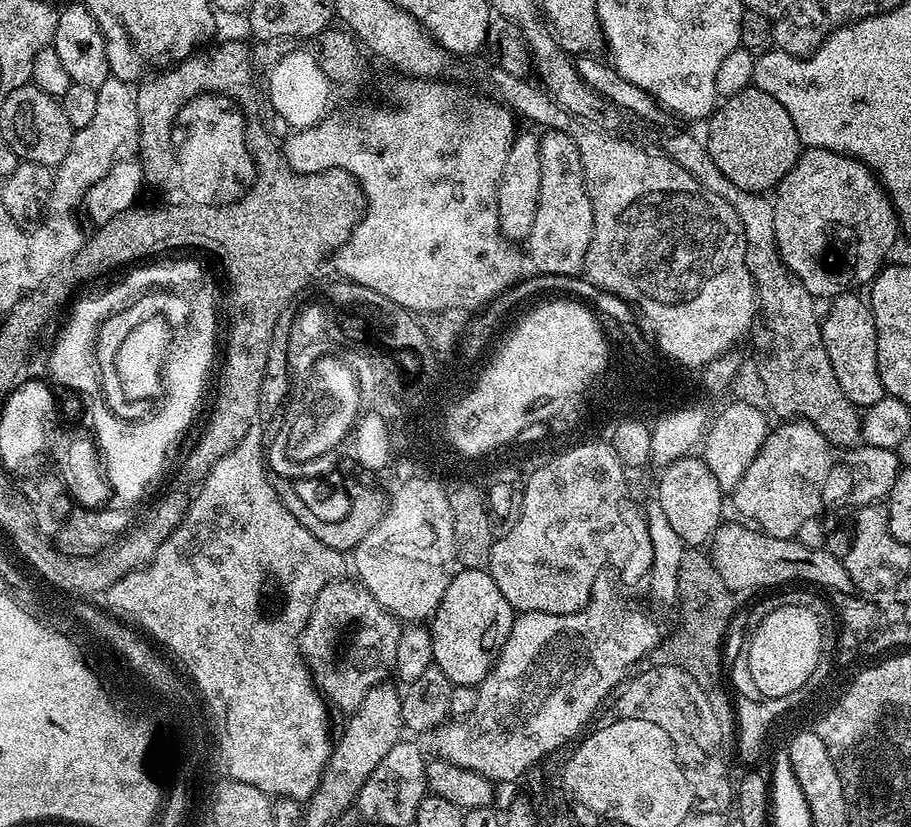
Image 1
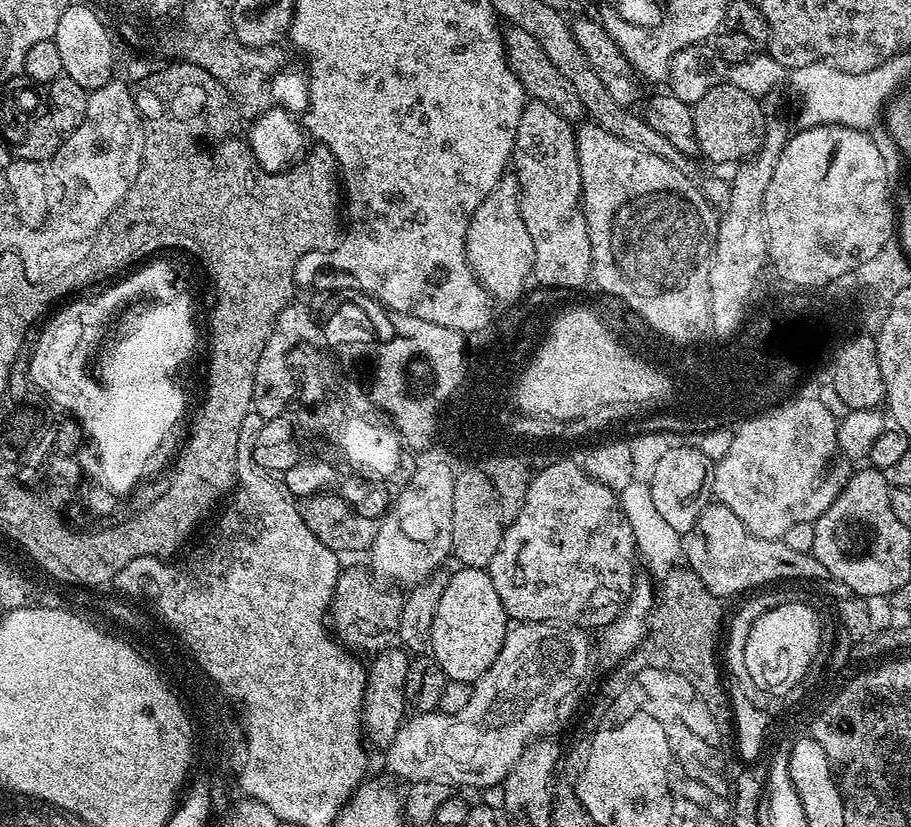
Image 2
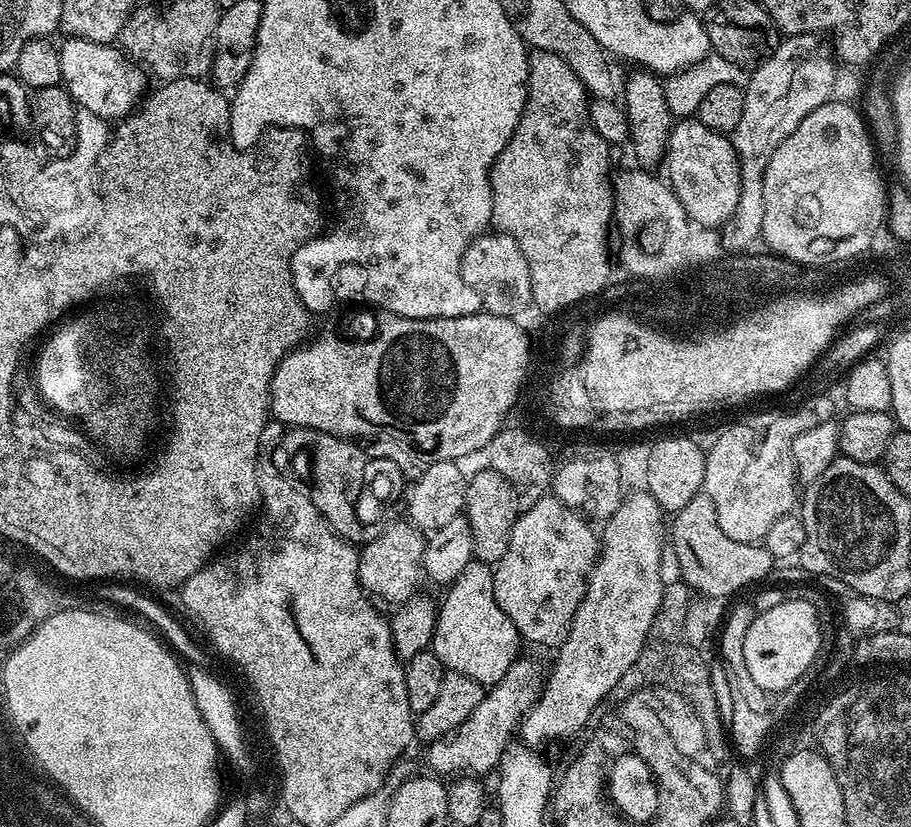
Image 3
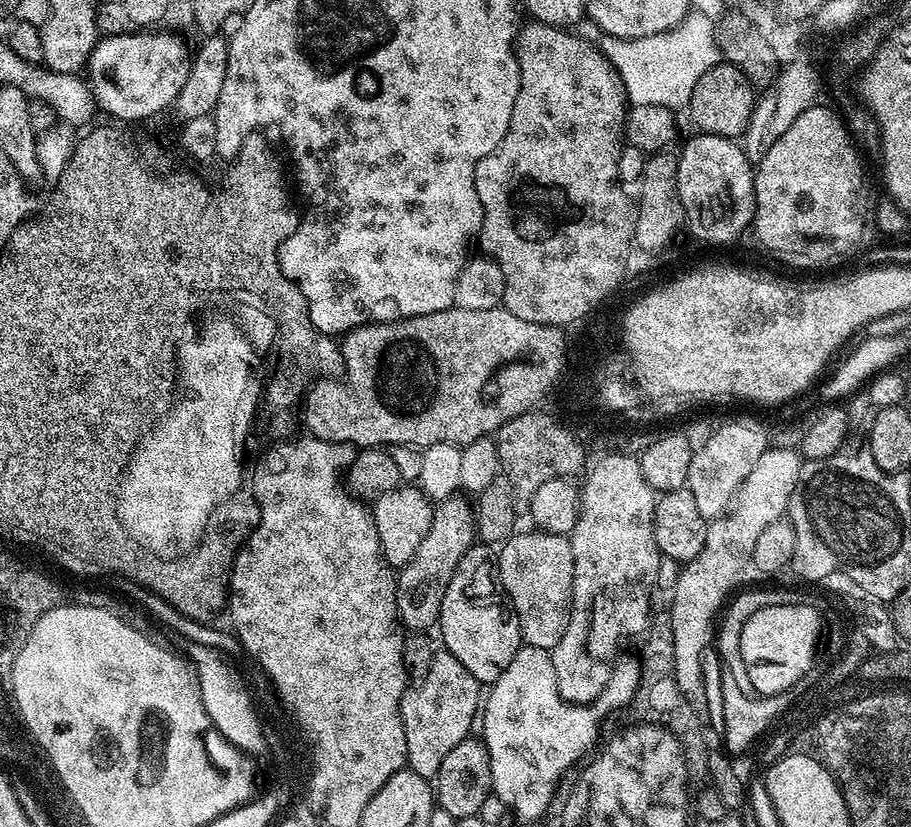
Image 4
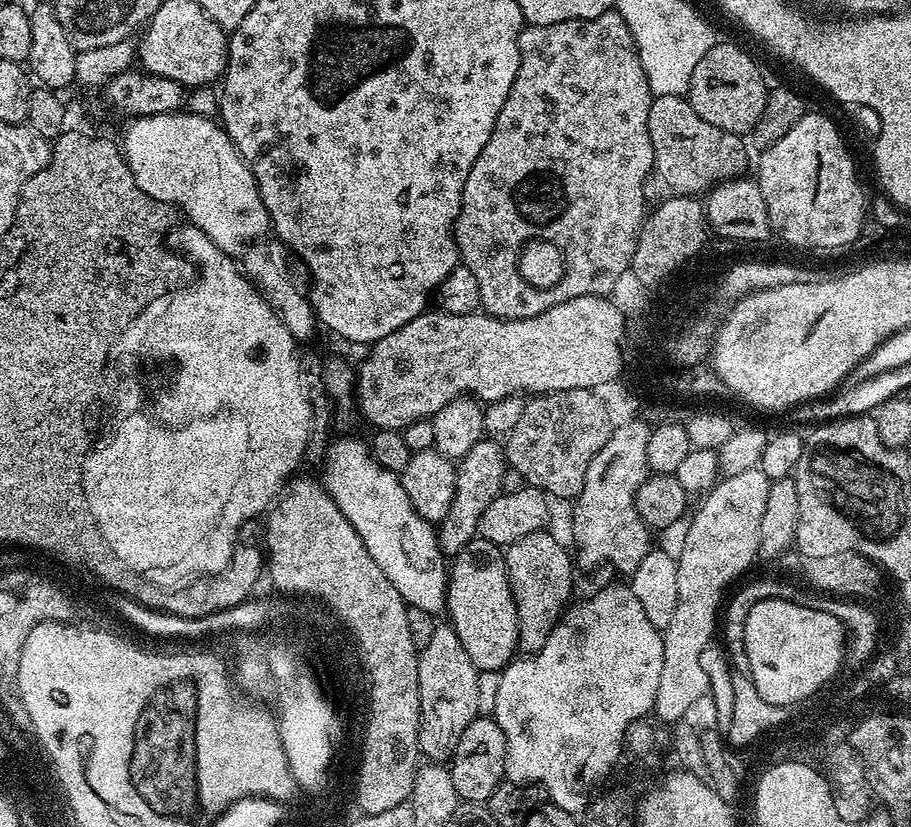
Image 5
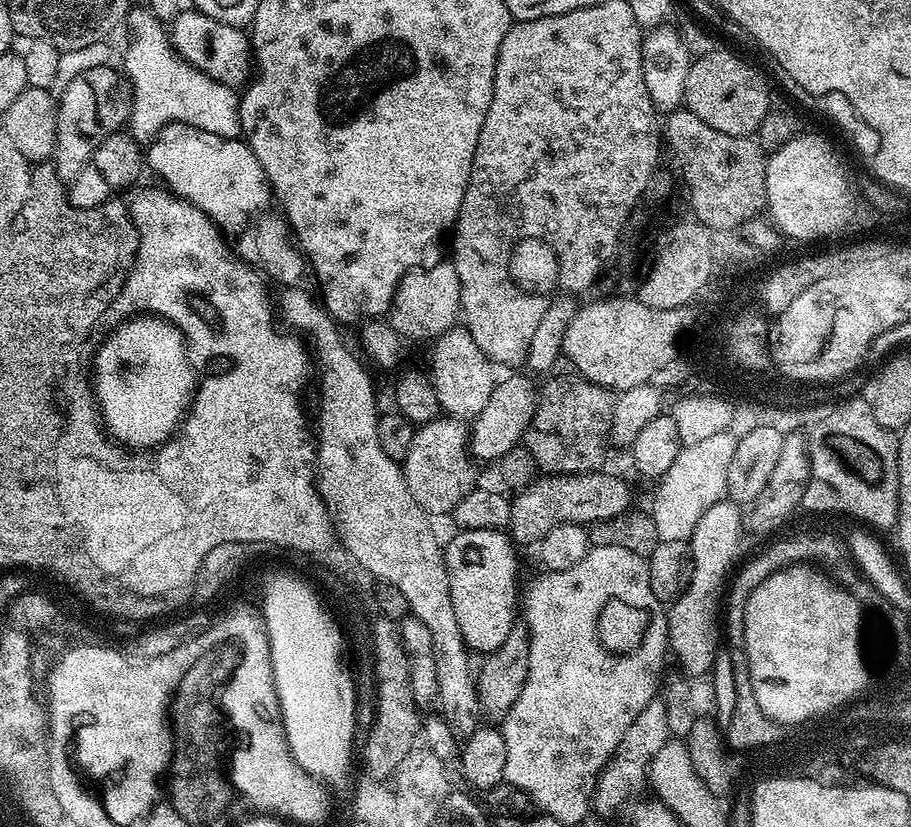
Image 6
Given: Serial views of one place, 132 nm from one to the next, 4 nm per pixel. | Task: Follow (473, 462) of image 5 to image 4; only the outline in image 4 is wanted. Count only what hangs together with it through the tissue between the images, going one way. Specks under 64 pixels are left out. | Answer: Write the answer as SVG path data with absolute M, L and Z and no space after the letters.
M467 495L447 496L433 507L430 530L422 538L422 546L414 550L414 558L399 569L396 577L396 609L401 625L409 633L427 633L437 627L446 586L450 586L458 562L476 539L476 513Z

